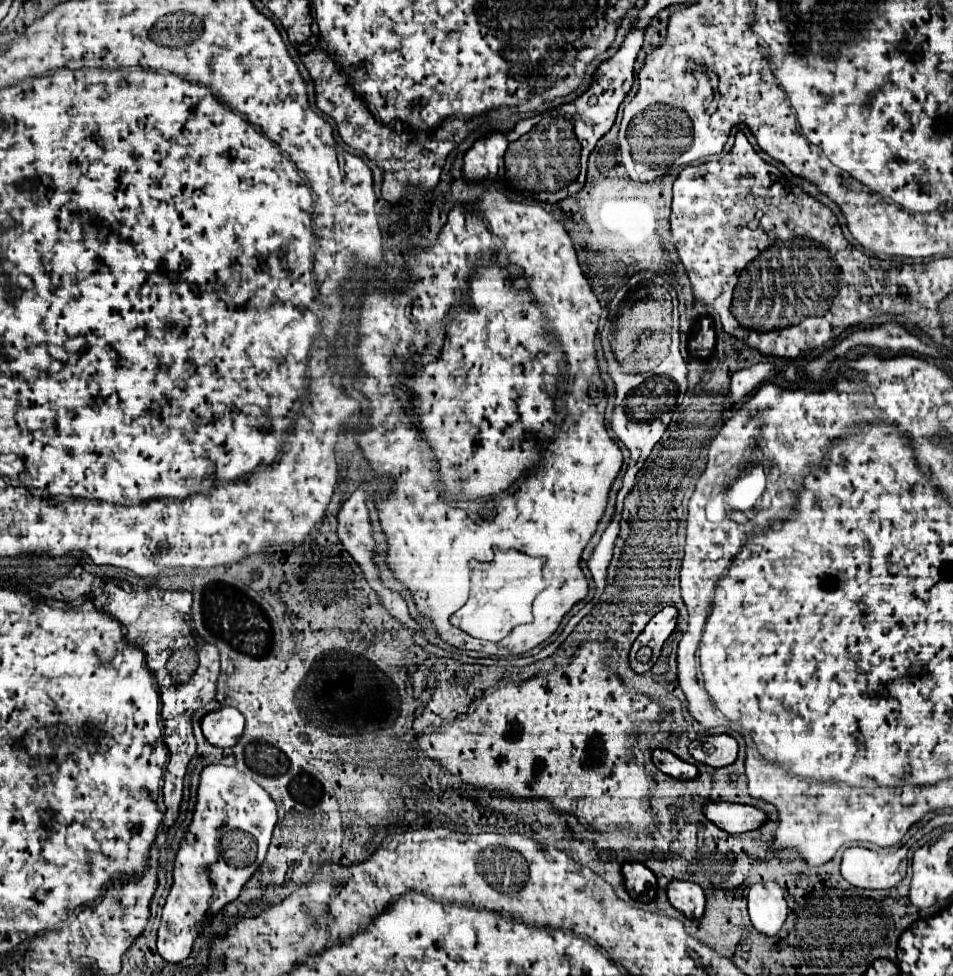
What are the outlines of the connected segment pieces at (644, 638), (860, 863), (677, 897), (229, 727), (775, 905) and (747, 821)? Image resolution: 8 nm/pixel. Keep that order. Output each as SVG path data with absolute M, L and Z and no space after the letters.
M664 606L662 612L658 612L648 626L644 628L644 632L638 636L638 644L640 646L650 646L652 648L652 660L650 664L656 662L656 658L660 656L662 644L666 642L666 638L674 632L676 628L676 618L678 618L678 610L674 606Z
M854 846L844 850L840 872L856 888L892 888L906 876L906 854L906 846L900 846L892 854Z
M674 880L668 884L668 900L686 918L698 920L704 916L704 890L686 880Z
M222 706L202 718L202 732L216 748L234 746L244 732L244 716L236 708Z
M776 882L754 884L748 894L748 912L754 928L764 936L776 936L788 914L788 906L784 904L782 888Z
M708 802L704 806L704 814L718 828L730 834L742 834L748 830L758 830L766 822L766 812L748 806L748 804L732 804L732 802Z

